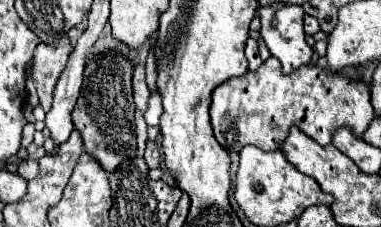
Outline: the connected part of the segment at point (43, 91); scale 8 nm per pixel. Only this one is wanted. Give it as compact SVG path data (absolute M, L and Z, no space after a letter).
M63 36L57 44L37 44L33 64L31 64L31 78L37 88L39 104L47 113L52 106L53 88L67 64L69 54L73 52L73 46L67 36Z

